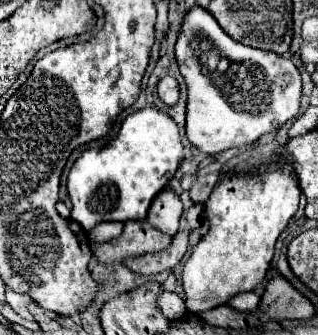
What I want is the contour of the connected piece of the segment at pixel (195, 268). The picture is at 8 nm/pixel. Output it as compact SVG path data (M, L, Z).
M285 147L281 149L281 157L285 161L283 167L271 165L253 177L221 179L205 201L209 233L193 247L181 277L187 309L203 313L227 305L231 297L253 291L265 279L275 241L295 215L301 197L297 175Z

